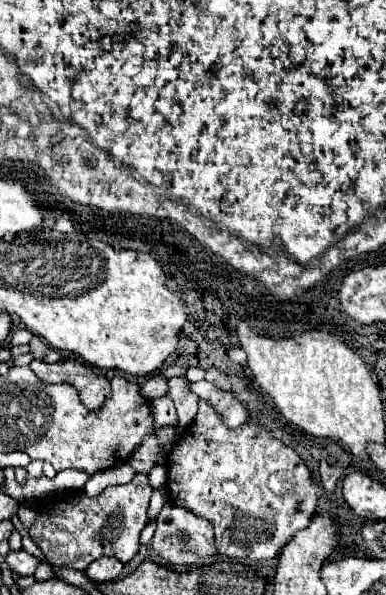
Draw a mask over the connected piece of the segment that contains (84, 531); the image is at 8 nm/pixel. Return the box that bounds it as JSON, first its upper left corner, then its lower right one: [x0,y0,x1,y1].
[29,473,153,571]

